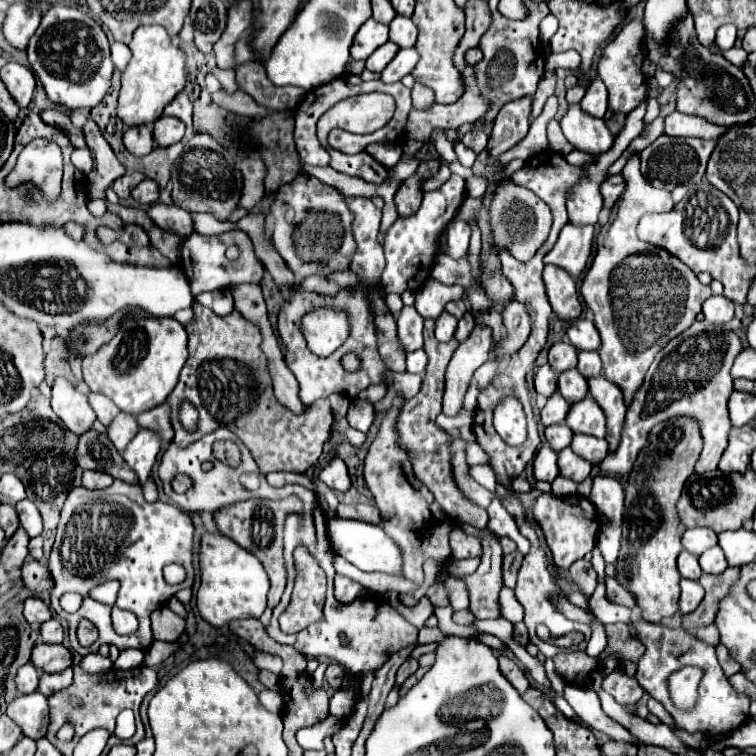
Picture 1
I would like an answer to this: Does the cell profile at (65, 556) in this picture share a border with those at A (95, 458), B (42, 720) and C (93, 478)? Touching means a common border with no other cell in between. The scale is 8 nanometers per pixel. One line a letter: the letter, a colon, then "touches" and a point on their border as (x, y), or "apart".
A: touches (126, 481)
B: apart
C: touches (98, 488)

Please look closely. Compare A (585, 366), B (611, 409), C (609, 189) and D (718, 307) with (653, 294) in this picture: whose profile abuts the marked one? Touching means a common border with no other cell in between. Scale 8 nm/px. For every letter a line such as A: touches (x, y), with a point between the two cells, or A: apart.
A: touches (600, 361)
B: touches (618, 387)
C: touches (623, 189)
D: touches (704, 302)

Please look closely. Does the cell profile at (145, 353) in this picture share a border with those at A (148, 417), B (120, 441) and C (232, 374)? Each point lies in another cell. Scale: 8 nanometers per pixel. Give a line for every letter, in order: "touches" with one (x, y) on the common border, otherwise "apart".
A: touches (150, 409)
B: touches (128, 413)
C: touches (182, 366)

